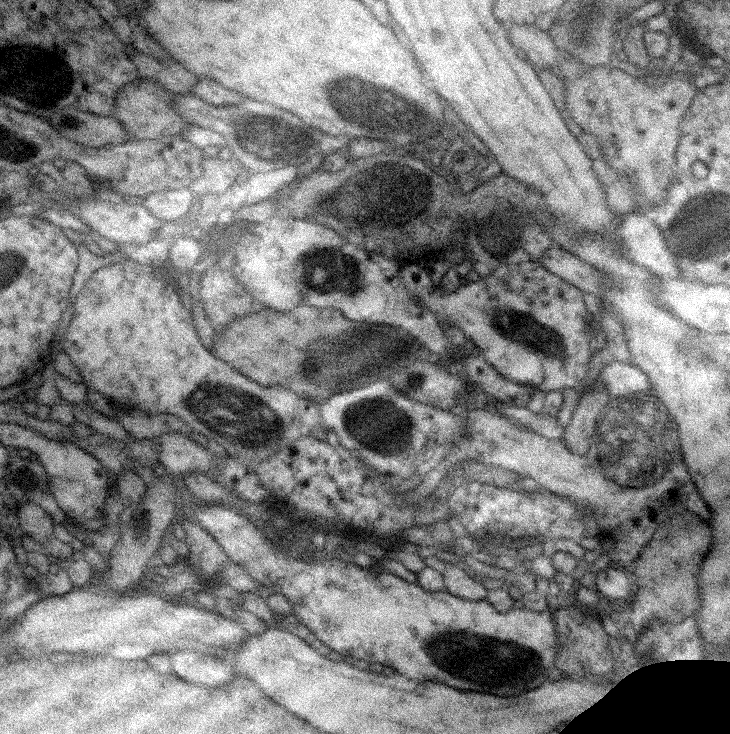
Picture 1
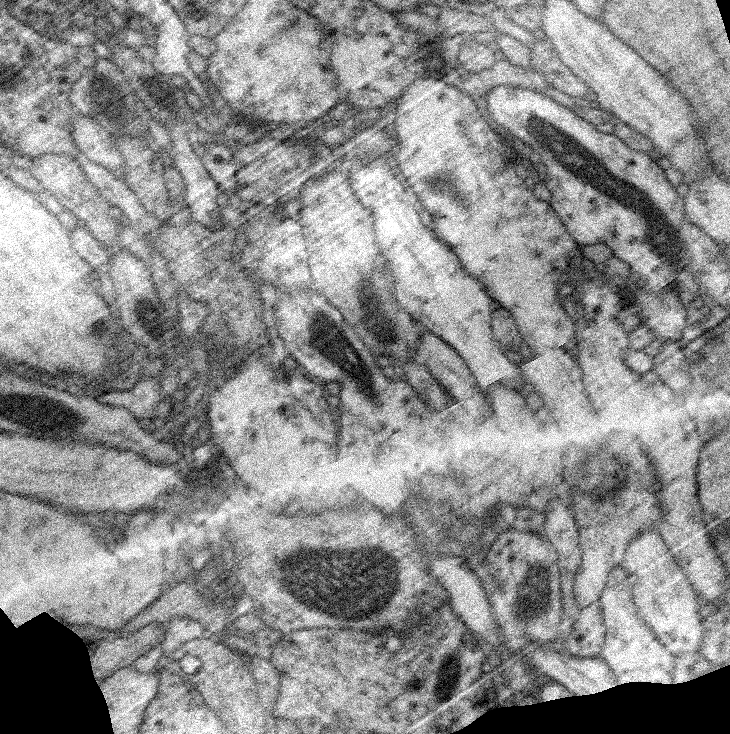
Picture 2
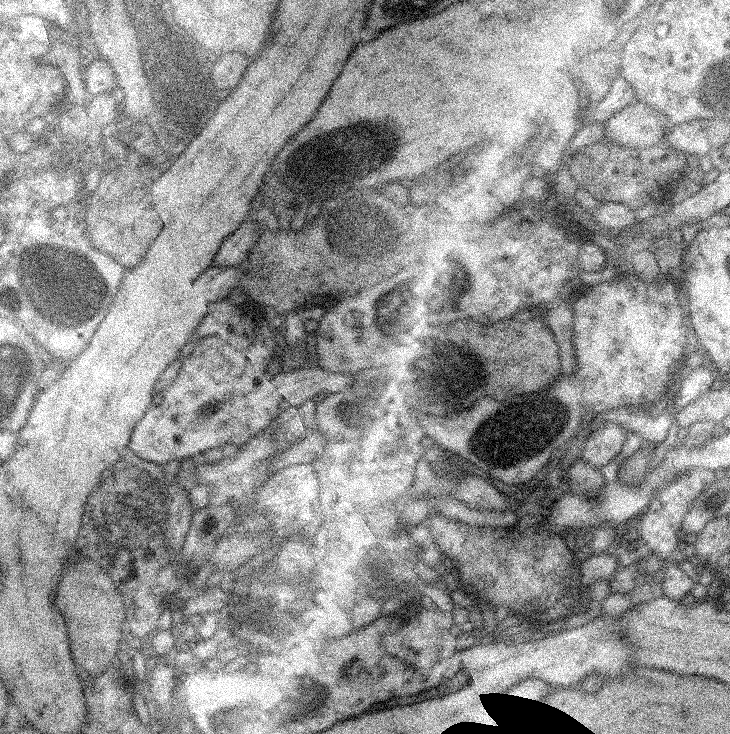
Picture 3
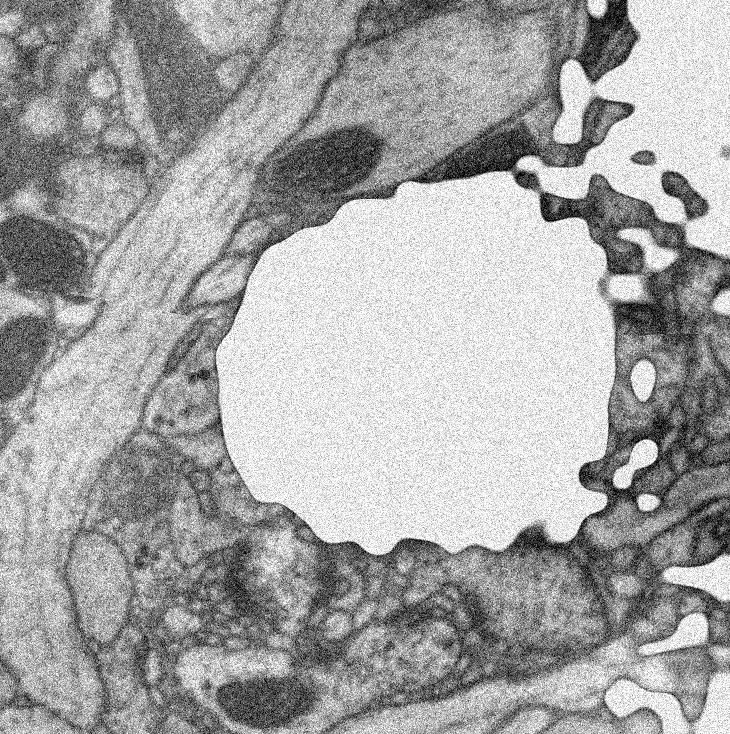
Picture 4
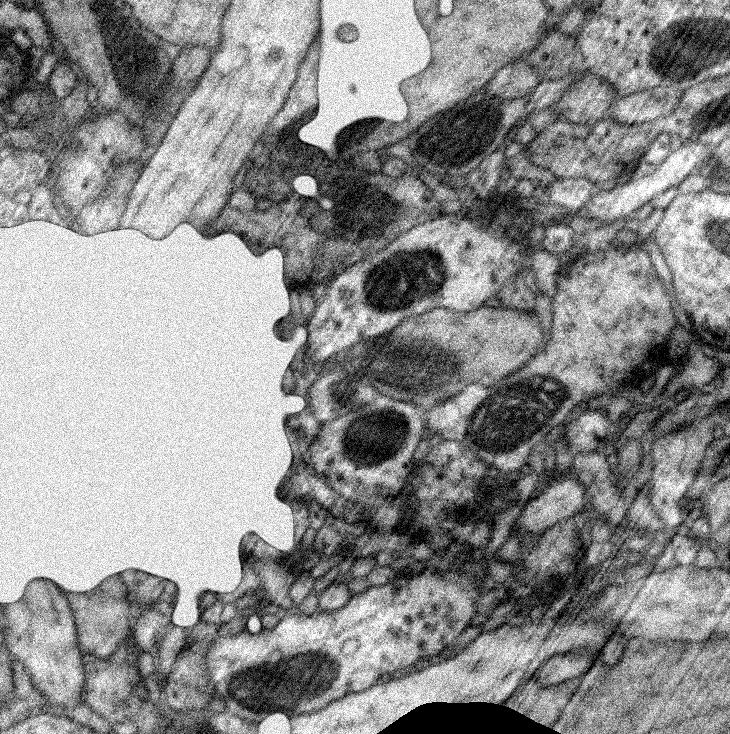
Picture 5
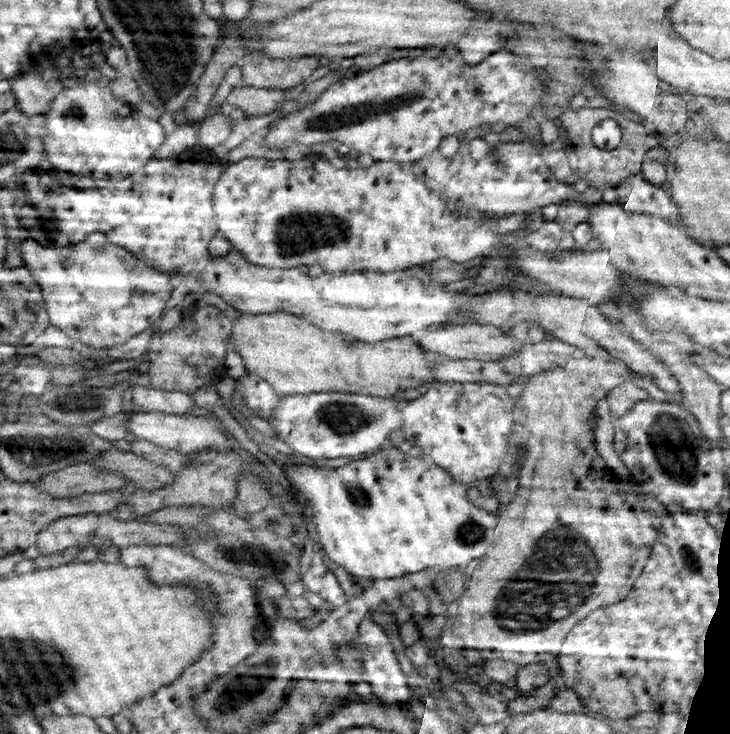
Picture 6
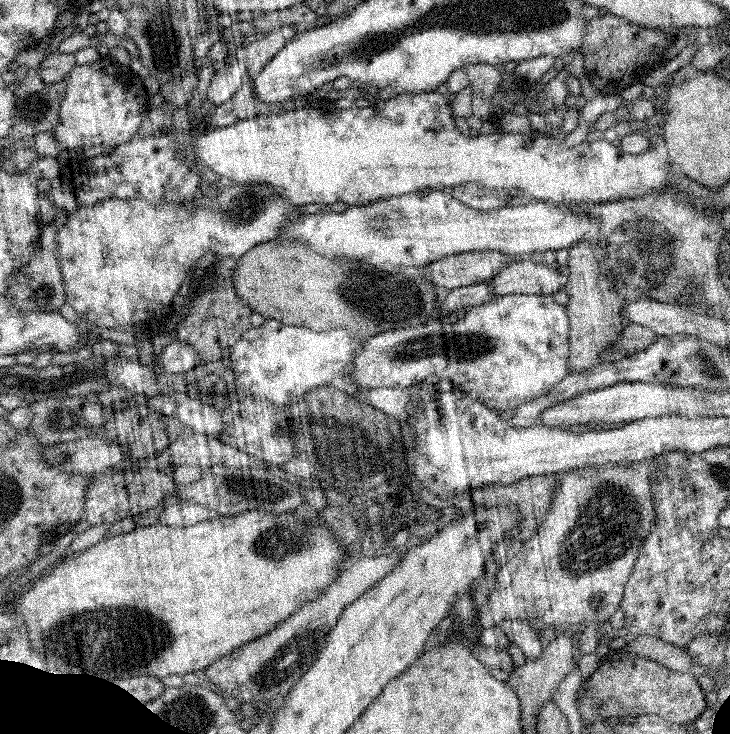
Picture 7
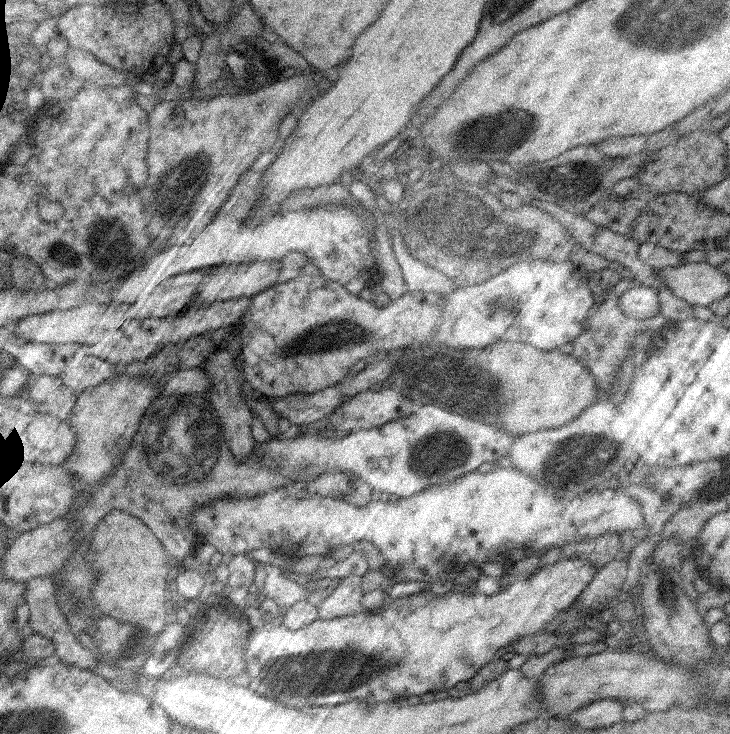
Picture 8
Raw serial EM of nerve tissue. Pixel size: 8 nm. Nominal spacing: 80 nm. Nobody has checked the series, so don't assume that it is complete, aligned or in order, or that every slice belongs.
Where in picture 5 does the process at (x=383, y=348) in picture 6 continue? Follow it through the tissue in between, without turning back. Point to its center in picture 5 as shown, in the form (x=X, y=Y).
(x=426, y=362)

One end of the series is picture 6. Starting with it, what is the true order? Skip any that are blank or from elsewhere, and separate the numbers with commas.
6, 2, 7, 8, 1, 5, 3, 4

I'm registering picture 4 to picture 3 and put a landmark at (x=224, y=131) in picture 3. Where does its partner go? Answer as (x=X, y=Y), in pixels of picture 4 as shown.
(x=224, y=133)

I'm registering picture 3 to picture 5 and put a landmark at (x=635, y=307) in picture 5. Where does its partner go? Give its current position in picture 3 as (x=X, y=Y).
(x=653, y=335)

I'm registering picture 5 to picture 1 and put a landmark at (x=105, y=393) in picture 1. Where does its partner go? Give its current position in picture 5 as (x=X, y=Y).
(x=643, y=374)

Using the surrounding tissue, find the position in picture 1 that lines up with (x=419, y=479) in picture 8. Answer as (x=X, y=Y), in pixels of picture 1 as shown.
(x=393, y=452)

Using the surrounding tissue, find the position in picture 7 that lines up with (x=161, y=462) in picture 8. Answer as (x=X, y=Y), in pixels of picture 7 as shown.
(x=664, y=236)

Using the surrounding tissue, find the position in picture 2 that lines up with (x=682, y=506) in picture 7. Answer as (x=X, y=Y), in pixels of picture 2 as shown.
(x=407, y=640)

